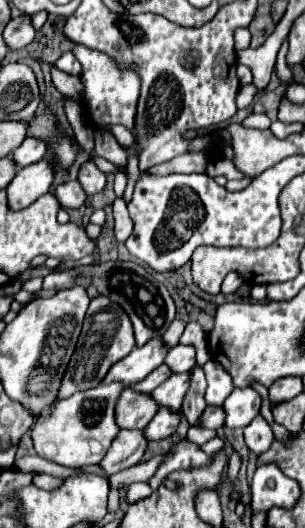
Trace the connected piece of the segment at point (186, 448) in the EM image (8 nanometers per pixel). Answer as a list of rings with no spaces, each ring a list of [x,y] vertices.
[[[184,438],[176,444],[172,444],[170,452],[164,456],[162,464],[158,466],[156,474],[148,480],[148,484],[150,484],[150,488],[156,490],[172,470],[182,470],[184,466],[202,466],[204,462],[208,462],[208,456],[200,450],[200,446],[196,446],[194,442],[188,442]]]

